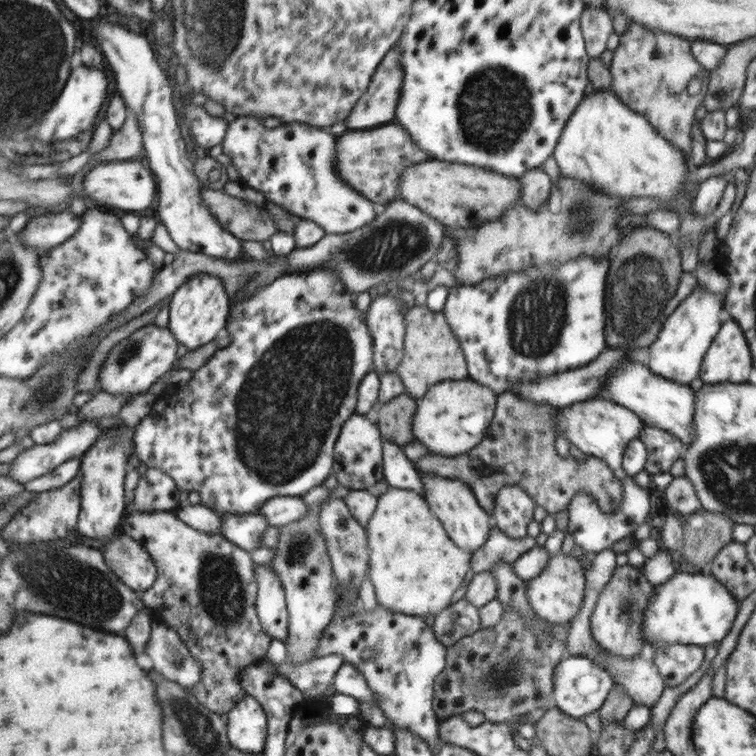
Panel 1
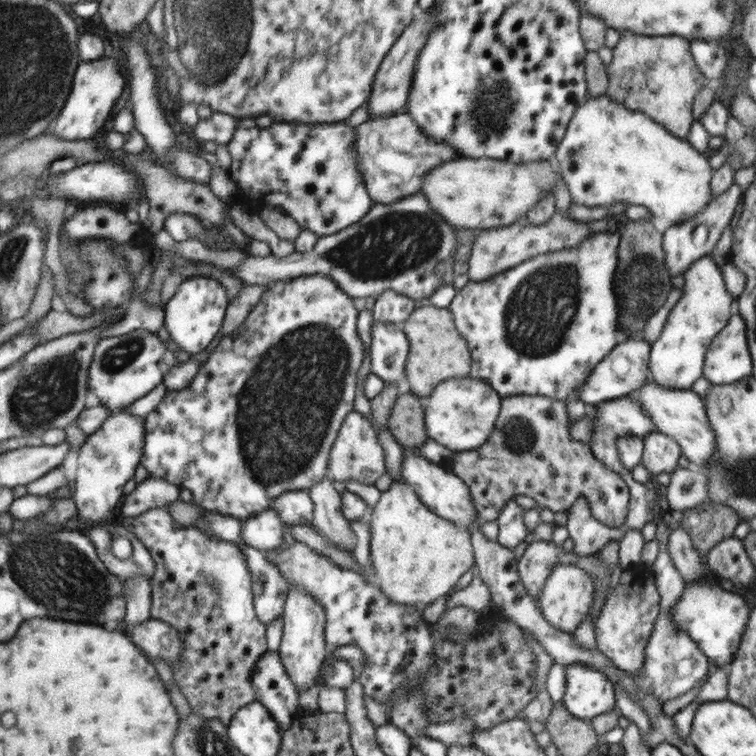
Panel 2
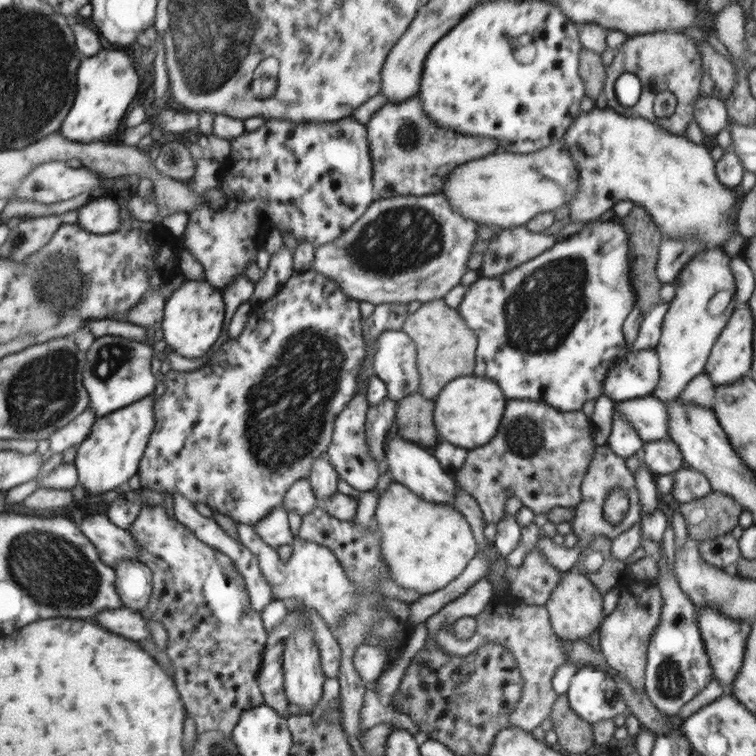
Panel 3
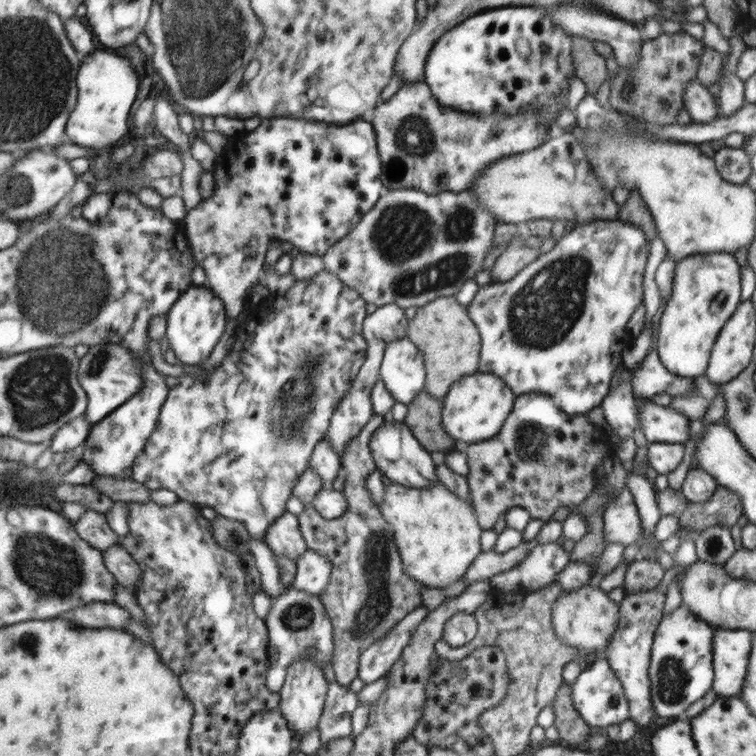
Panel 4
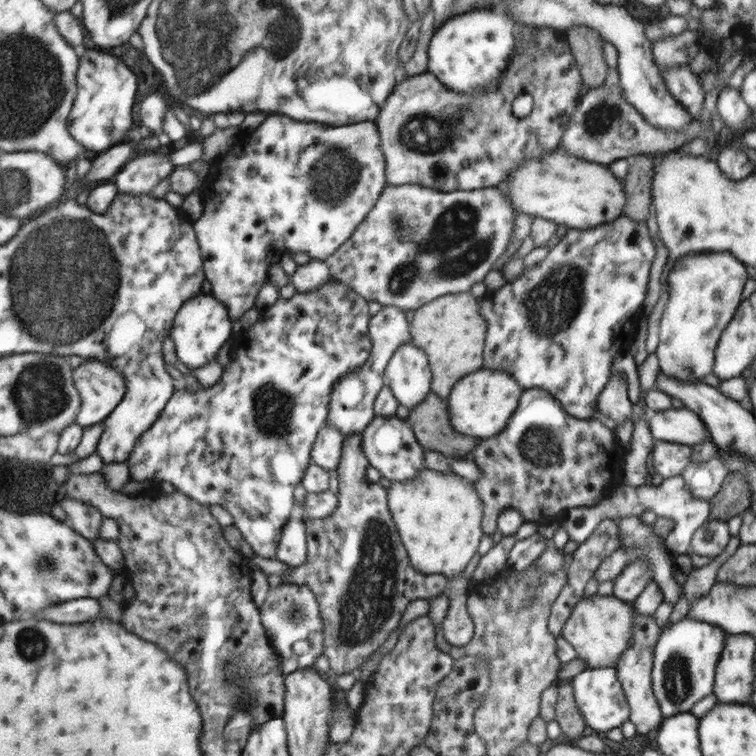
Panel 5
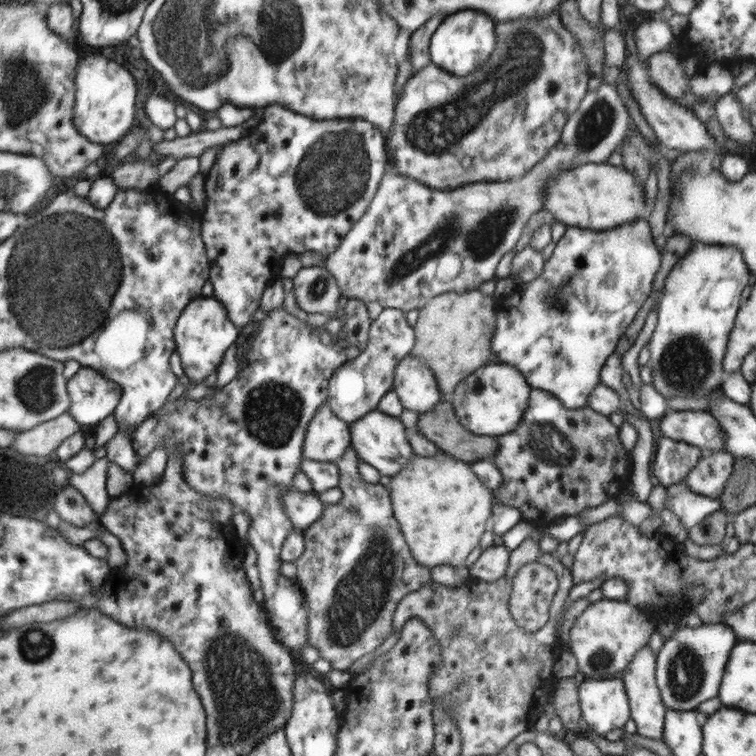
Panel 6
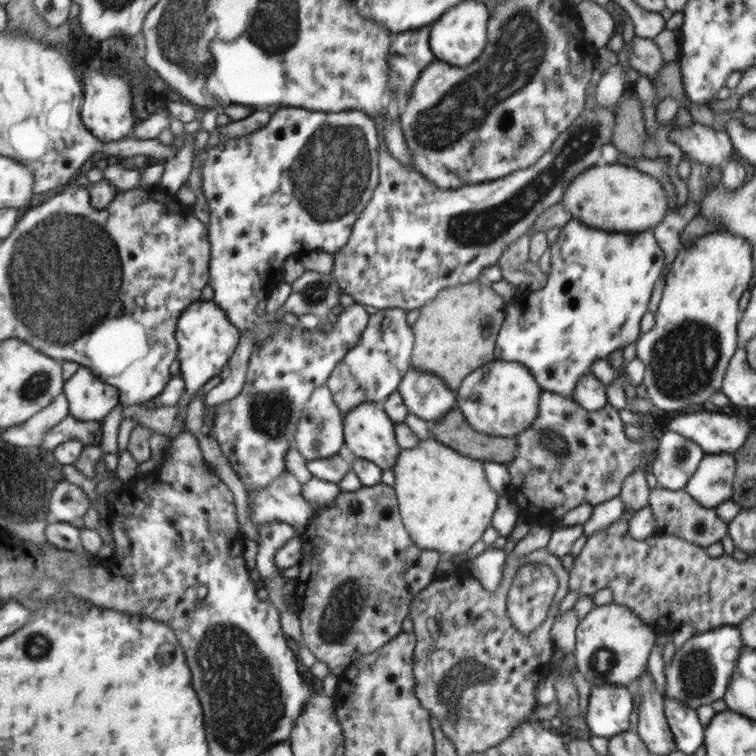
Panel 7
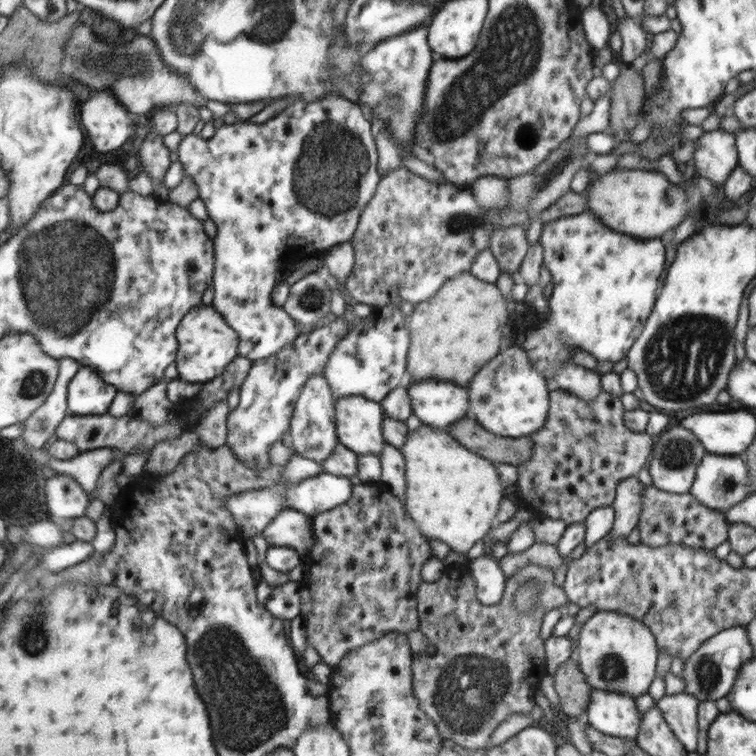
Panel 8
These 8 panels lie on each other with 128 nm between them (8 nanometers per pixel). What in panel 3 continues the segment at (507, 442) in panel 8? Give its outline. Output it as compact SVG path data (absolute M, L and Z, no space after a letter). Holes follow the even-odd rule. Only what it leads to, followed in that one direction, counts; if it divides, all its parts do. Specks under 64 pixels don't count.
M413 393L396 402L395 412L397 435L402 439L429 448L440 440L433 418L434 400Z

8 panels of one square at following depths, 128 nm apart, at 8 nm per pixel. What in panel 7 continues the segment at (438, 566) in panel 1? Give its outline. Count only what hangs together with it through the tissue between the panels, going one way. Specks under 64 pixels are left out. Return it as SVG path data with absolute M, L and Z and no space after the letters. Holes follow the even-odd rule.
M434 438L420 440L415 448L401 449L393 466L393 488L400 504L401 524L408 532L413 544L421 550L434 550L439 554L457 556L469 550L483 534L483 530L492 524L491 514L495 512L497 493L488 483L482 462L473 460L455 449L447 448Z

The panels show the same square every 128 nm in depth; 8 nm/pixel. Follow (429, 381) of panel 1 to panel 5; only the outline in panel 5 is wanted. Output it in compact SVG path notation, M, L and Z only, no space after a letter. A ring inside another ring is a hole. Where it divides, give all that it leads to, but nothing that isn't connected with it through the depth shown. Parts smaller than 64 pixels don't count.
M469 291L463 294L441 295L430 300L423 306L414 310L410 325L411 344L417 348L425 348L425 356L429 356L428 367L432 371L431 393L441 399L450 394L454 384L462 376L483 368L483 340L485 338L485 319L480 312L481 298L474 297Z

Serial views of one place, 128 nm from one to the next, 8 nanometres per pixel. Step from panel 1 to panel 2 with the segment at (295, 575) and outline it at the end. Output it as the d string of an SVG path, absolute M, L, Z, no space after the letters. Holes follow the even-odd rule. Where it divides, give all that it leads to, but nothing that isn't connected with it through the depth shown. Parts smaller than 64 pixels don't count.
M291 585L288 588L282 607L282 635L276 651L285 674L289 677L292 689L300 694L301 690L306 690L316 682L319 666L325 658L323 608L307 591L303 591L297 585Z

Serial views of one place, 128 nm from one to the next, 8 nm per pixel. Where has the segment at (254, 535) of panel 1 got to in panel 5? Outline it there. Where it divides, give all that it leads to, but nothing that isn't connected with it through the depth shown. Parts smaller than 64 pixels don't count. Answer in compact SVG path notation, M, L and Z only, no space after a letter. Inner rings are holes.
M298 517L289 520L282 528L275 558L290 567L300 565L307 558L307 539L304 522Z

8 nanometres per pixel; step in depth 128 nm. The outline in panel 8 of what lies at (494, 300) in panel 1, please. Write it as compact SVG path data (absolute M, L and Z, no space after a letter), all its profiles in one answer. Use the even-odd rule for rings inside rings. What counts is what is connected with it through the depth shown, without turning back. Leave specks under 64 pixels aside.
M587 210L542 223L538 242L542 249L542 266L548 270L553 283L551 293L546 296L549 315L545 323L542 319L535 330L516 334L510 342L506 342L506 347L521 347L530 363L545 378L549 390L552 390L556 388L552 372L560 362L571 361L569 348L581 348L597 361L609 360L615 363L626 358L627 349L638 337L653 302L656 302L655 290L659 284L659 274L663 272L665 252L663 244L656 238L641 239L615 232Z

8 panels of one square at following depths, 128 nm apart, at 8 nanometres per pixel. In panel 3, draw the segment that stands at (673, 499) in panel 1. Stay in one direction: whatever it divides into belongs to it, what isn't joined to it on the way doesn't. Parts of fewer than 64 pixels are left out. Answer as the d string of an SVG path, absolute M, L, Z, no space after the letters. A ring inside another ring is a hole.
M681 468L672 476L671 496L677 504L686 503L693 499L701 499L712 493L711 482L703 473L692 469Z

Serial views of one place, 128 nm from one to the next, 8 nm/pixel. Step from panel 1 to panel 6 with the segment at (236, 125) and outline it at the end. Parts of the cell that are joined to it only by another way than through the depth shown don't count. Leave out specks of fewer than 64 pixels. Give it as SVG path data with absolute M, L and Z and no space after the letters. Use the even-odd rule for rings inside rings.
M267 106L263 110L263 118L250 130L249 136L241 137L237 140L224 143L216 152L215 160L212 162L210 169L205 174L204 192L206 200L205 208L202 213L202 240L204 247L207 249L206 259L209 267L209 282L211 283L213 292L212 297L220 301L225 309L228 309L228 319L238 327L247 324L253 316L253 312L259 306L261 292L265 286L273 279L273 264L279 264L279 258L283 258L285 254L300 253L311 251L325 258L332 253L341 243L341 239L348 232L349 227L361 218L368 202L376 194L375 188L380 184L384 176L385 170L385 150L383 150L383 136L379 134L379 129L370 122L359 119L358 117L345 118L341 120L313 120L301 114L295 114L291 110L285 110L281 106Z

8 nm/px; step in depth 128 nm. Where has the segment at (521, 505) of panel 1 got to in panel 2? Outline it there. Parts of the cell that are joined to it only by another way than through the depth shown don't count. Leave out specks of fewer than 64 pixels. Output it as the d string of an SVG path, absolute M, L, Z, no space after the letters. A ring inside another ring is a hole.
M510 498L501 509L497 524L498 533L496 541L505 548L512 550L519 542L528 539L528 528L524 524L523 510Z

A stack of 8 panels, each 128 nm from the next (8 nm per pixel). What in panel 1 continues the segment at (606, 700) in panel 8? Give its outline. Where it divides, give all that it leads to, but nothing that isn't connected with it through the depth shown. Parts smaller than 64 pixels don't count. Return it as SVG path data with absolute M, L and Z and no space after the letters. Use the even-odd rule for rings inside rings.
M570 656L557 664L553 676L551 700L555 707L570 717L583 718L589 712L595 712L603 704L605 696L613 686L611 675L605 668L585 657Z

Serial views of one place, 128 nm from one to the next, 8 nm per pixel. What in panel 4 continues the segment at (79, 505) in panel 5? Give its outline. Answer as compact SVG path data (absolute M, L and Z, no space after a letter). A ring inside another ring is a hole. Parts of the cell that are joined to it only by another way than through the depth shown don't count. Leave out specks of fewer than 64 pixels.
M90 509L85 511L75 527L81 537L103 552L112 546L121 544L122 537L110 527L108 517L101 512Z

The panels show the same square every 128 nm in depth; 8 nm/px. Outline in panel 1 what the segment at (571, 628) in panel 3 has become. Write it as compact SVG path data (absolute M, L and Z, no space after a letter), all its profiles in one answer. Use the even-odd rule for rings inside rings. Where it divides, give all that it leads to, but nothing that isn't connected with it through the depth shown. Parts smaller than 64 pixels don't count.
M560 551L551 554L545 568L535 578L525 583L525 598L530 609L542 620L551 624L567 624L577 615L584 602L584 568L575 556Z

